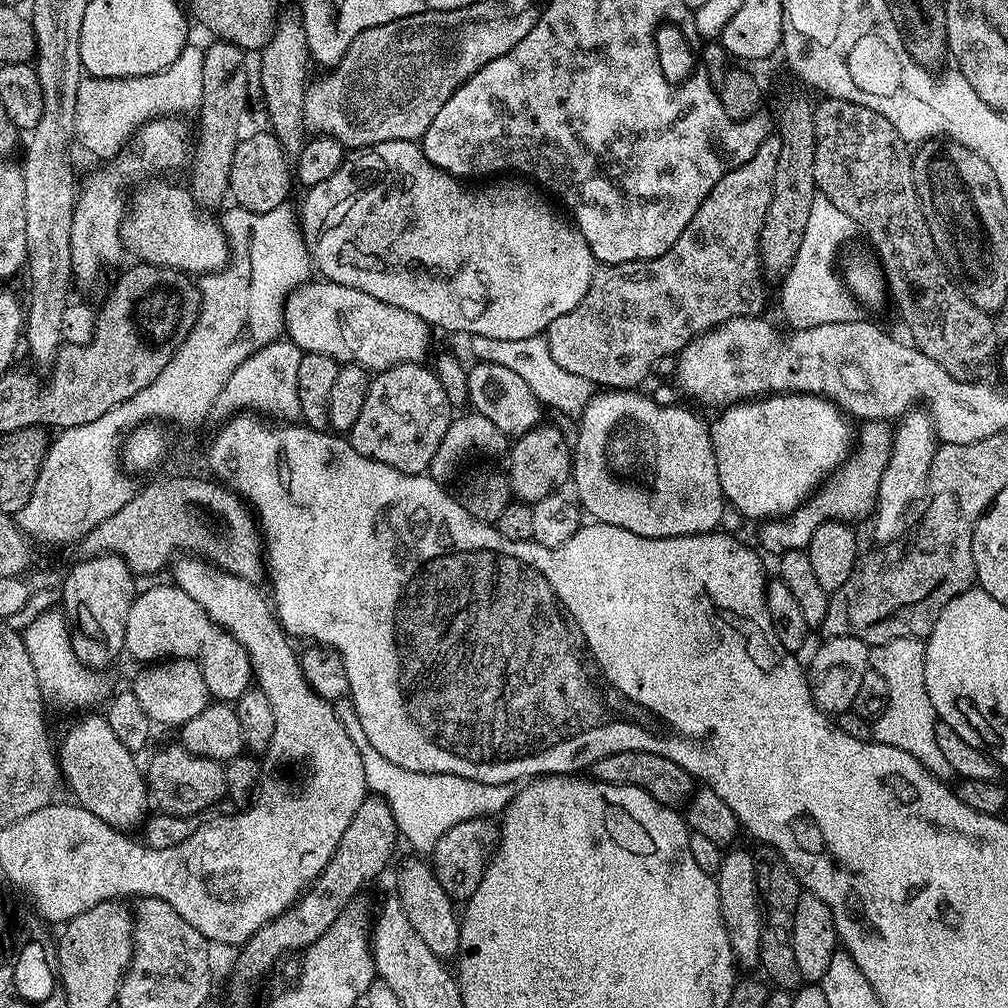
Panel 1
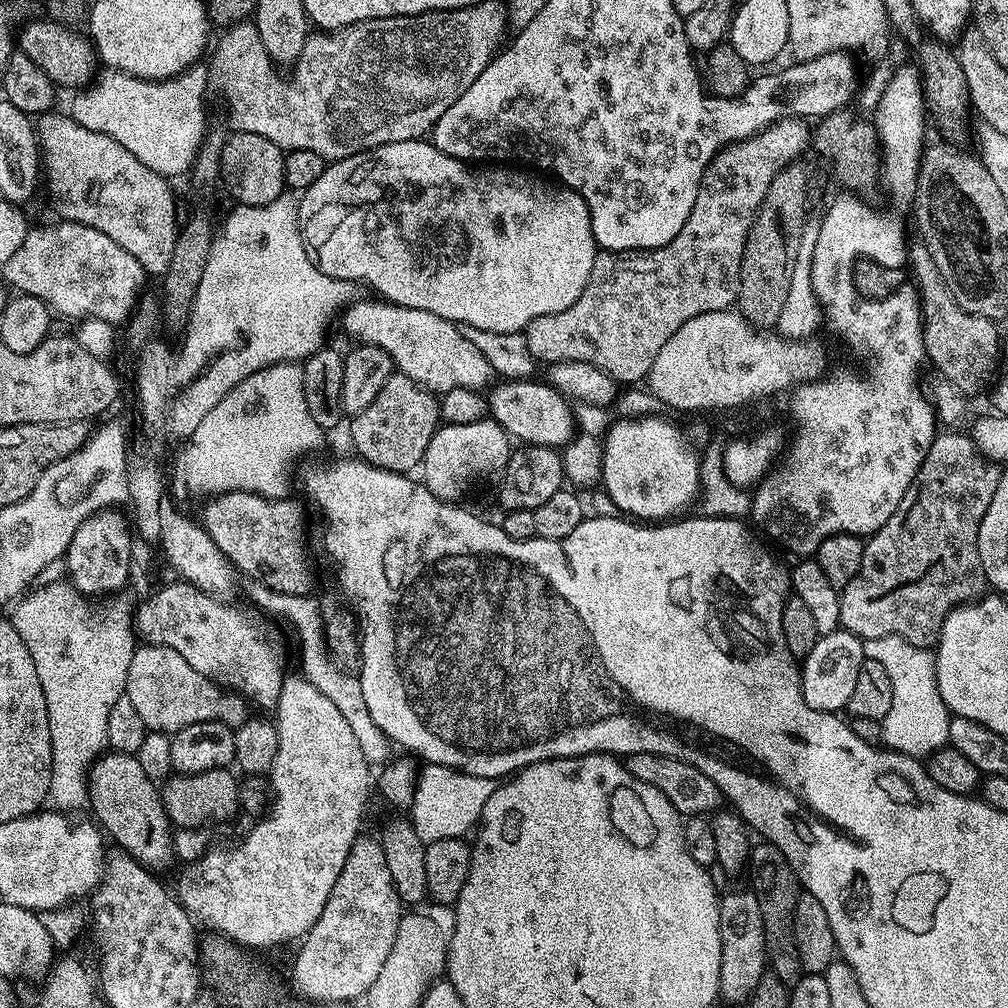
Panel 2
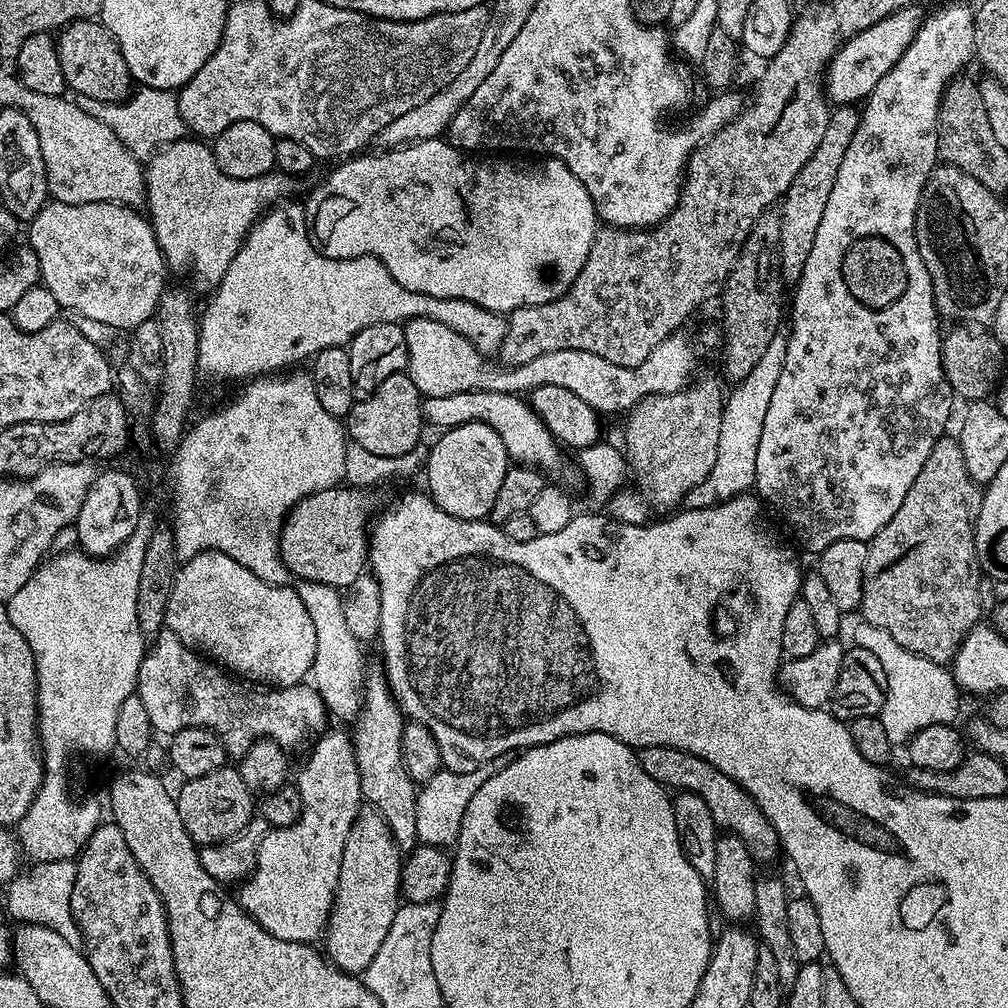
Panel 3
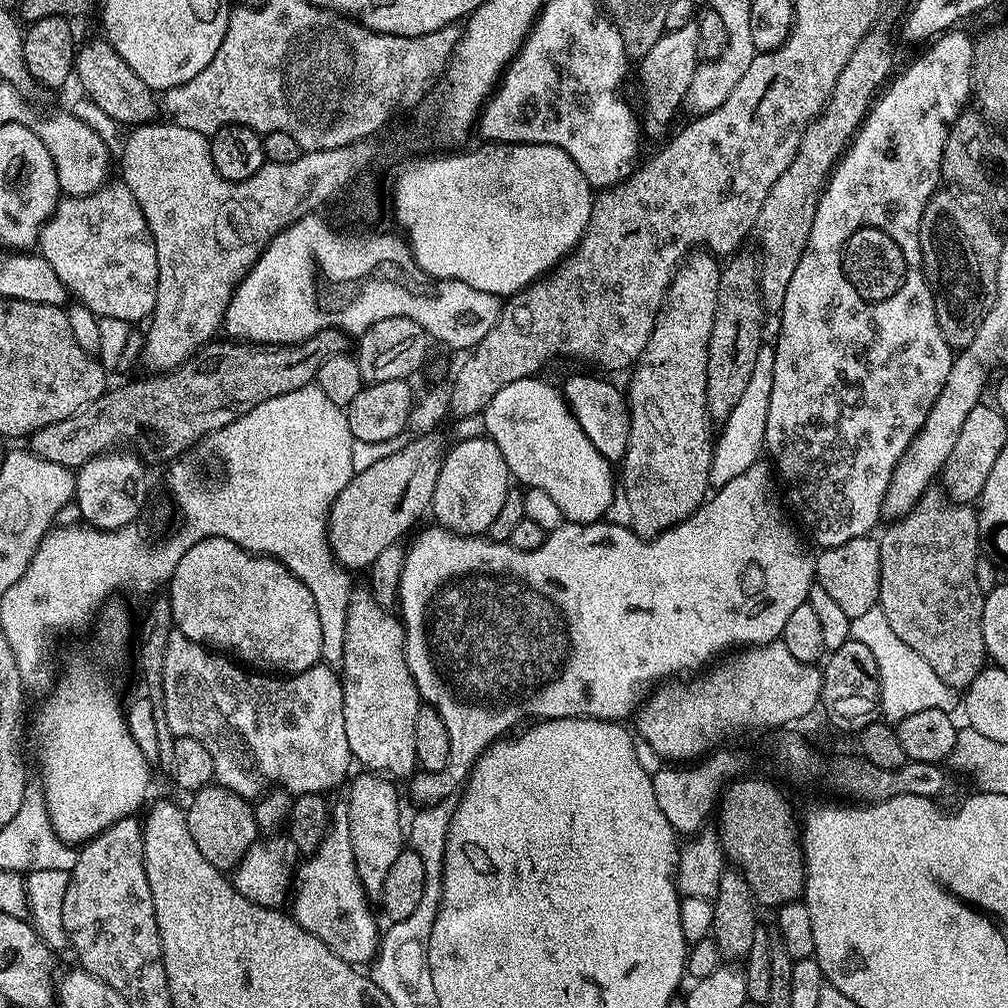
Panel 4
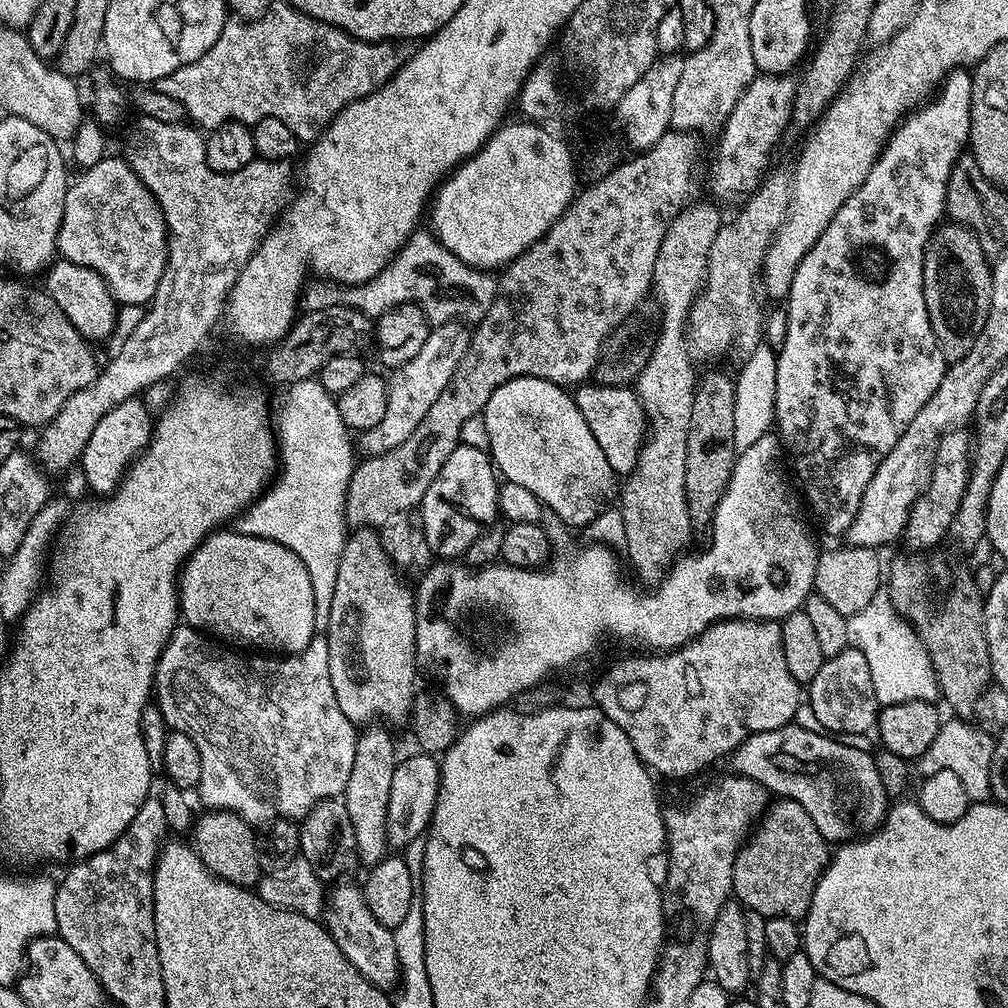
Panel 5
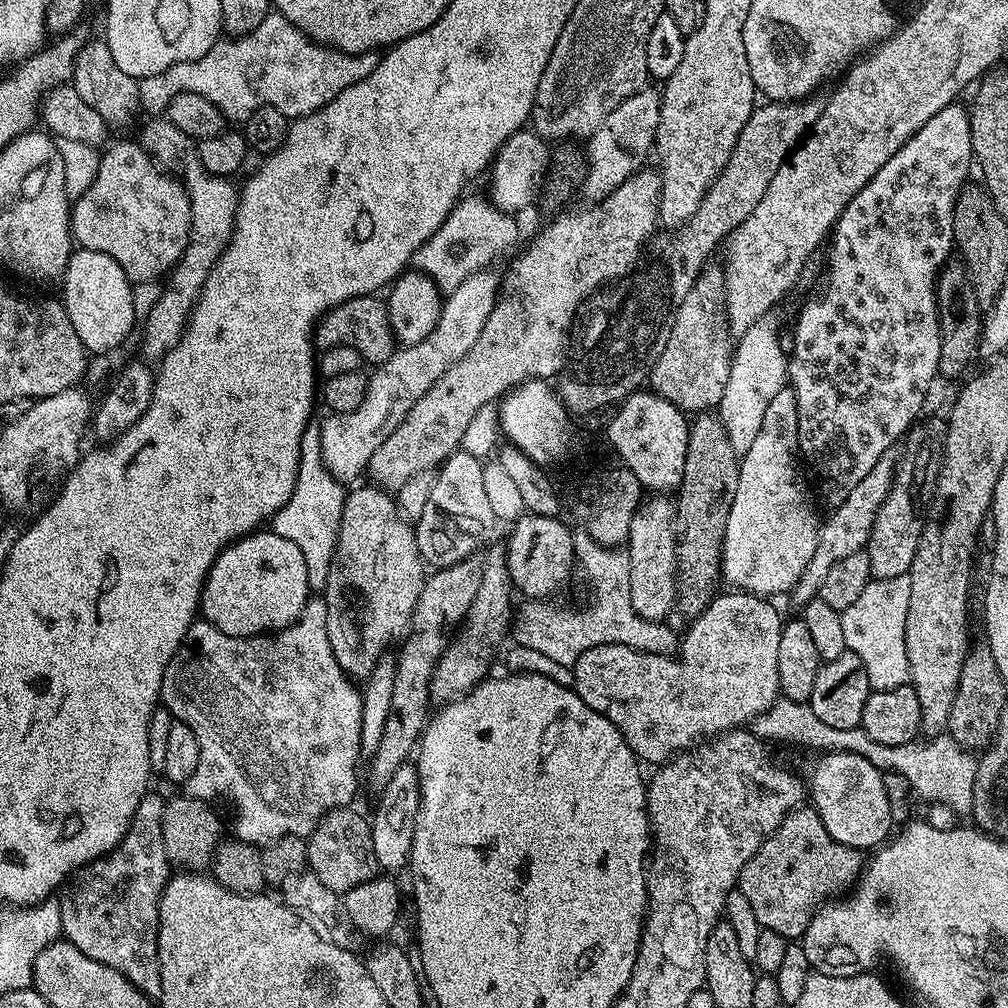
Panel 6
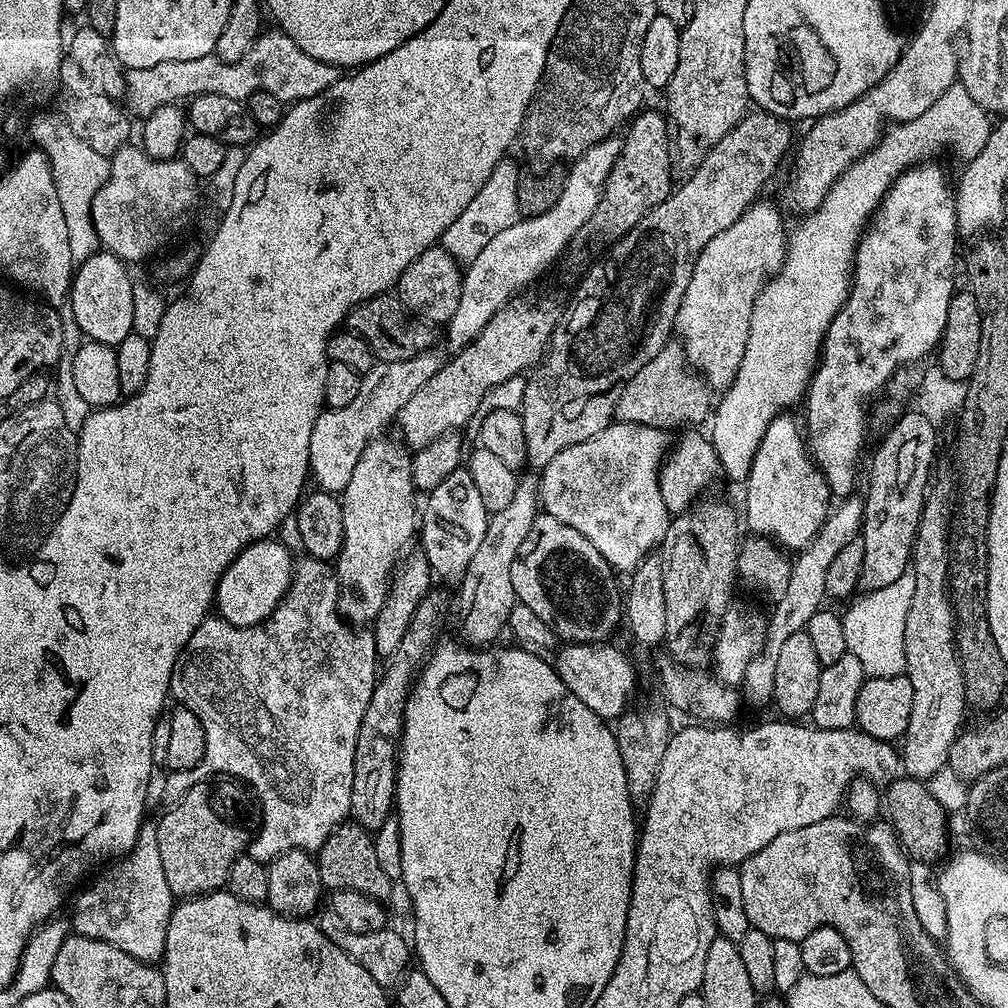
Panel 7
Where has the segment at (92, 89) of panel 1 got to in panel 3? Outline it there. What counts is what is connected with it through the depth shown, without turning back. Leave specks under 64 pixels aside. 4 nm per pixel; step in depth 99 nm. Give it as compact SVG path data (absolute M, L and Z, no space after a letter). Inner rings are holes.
M141 87L133 91L128 99L114 104L107 104L94 98L83 98L79 105L82 110L86 110L86 114L106 122L106 126L114 130L117 138L137 158L151 157L165 145L181 139L186 132L177 97L163 88Z

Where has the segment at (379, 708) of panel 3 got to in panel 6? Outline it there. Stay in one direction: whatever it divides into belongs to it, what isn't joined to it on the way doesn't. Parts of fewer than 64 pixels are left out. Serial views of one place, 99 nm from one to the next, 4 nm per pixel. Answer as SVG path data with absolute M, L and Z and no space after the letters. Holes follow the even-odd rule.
M353 487L344 497L342 522L336 539L336 559L332 561L326 586L322 590L330 650L341 671L349 678L367 678L371 675L376 661L389 651L392 643L395 645L407 633L418 594L426 579L426 565L418 550L413 525L401 515L397 501L385 489L367 487Z

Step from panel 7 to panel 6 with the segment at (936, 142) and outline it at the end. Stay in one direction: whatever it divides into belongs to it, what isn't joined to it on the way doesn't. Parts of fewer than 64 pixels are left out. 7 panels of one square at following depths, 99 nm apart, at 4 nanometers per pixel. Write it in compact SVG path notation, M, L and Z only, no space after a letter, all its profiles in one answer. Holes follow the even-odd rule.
M767 315L754 322L754 326L743 332L734 344L730 378L726 378L718 415L722 426L726 426L726 434L730 434L730 446L734 446L737 454L750 450L758 435L758 426L762 426L762 414L766 414L766 406L770 406L770 398L786 387L789 357L785 345L784 348L780 345L780 336L772 319Z

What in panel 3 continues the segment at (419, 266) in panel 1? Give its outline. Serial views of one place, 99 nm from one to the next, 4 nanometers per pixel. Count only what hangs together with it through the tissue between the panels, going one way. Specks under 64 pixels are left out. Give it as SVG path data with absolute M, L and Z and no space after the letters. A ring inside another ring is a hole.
M440 138L419 140L377 152L377 156L360 154L355 158L345 159L339 163L342 165L325 178L324 185L316 192L314 240L320 251L330 259L353 260L359 256L376 256L388 268L388 275L408 292L421 292L423 296L436 296L440 300L469 300L486 310L501 314L511 314L515 308L523 308L526 304L545 304L555 300L568 290L582 266L586 266L590 246L596 241L598 231L596 207L586 186L582 186L582 182L574 178L572 171L562 161L548 158L543 162L536 162L540 164L519 164L516 158L496 158L504 160L496 160L493 164L479 164L476 161L479 159L469 158L461 149Z

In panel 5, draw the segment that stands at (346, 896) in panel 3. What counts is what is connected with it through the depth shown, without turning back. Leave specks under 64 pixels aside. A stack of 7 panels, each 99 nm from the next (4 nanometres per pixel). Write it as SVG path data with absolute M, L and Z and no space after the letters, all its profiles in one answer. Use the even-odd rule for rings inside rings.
M373 722L357 735L354 766L350 769L350 782L346 782L342 797L346 811L350 813L350 822L354 825L356 854L359 863L364 866L378 863L390 852L387 840L387 802L398 755L396 744L387 730L383 723Z

